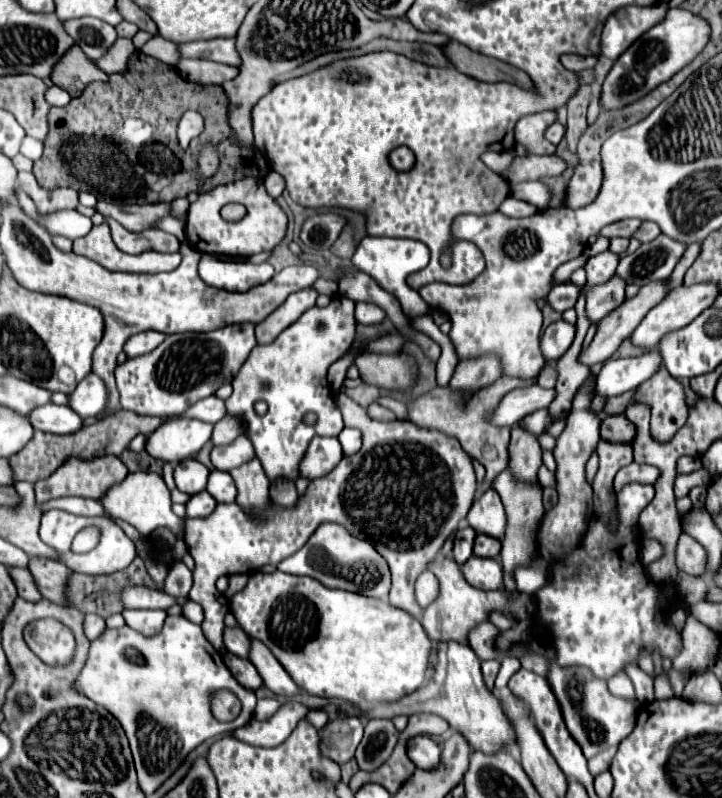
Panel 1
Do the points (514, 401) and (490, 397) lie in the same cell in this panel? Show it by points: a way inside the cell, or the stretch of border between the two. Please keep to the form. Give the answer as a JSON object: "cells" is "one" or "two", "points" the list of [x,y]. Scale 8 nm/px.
{"cells":"two","points":[[512,428],[510,426],[493,424],[489,418],[494,414],[503,396],[506,396],[514,389],[530,387],[538,383]]}

